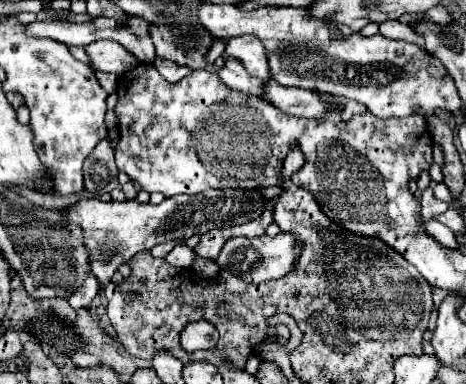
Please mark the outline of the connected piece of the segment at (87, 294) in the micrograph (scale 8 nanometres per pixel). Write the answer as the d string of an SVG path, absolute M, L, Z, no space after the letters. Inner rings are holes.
M89 272L89 274L87 274L87 278L85 278L85 284L83 284L81 288L77 288L77 290L73 292L73 296L69 298L69 304L71 304L73 308L89 306L89 304L91 304L91 300L95 298L97 290L99 290L99 282L97 282L97 278Z

